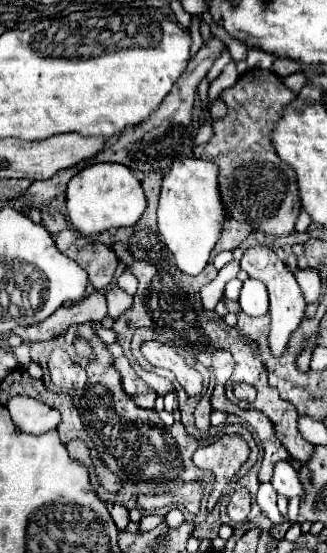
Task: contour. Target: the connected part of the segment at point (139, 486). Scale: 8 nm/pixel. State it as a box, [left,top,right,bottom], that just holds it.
[67,323,207,509]

